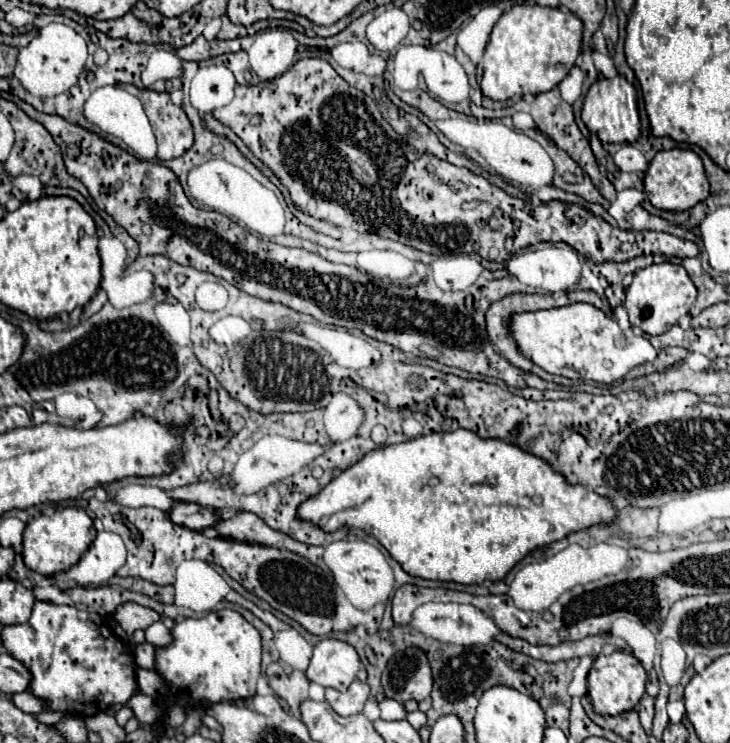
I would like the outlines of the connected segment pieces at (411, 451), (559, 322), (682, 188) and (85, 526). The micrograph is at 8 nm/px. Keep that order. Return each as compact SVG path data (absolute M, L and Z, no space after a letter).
M466 429L420 435L366 453L358 463L338 473L320 493L300 503L296 515L326 533L340 527L358 527L374 535L406 573L466 585L484 583L486 579L500 581L530 551L592 525L612 525L618 517L612 499L584 485L570 485L544 459L500 439L482 439Z
M588 303L514 315L510 333L522 353L544 371L604 385L624 379L624 375L634 367L650 363L658 357L658 351L648 343L646 337L634 335L632 329L620 329L614 319L606 317L600 309Z
M670 149L670 151L658 151L652 159L646 175L644 175L644 191L650 203L656 209L664 211L686 211L704 201L708 191L708 179L702 167L700 157L690 149Z
M64 507L58 509L54 515L46 517L34 517L26 529L24 529L24 563L32 571L52 577L56 573L68 571L72 565L78 563L78 559L84 555L84 551L90 547L92 539L96 537L96 529L92 519L86 515L84 509L78 507Z

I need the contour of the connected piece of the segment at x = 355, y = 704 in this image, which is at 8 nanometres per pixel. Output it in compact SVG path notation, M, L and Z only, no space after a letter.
M352 681L352 685L340 693L336 689L326 689L326 701L338 715L356 715L362 711L366 699L370 695L368 683L362 681Z

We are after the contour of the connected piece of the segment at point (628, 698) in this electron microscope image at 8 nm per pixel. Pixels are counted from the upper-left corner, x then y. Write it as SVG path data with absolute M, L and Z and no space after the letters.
M614 651L610 655L602 655L594 661L590 673L588 673L588 695L592 699L592 707L600 715L618 715L624 711L634 709L646 687L646 671L640 665L640 661L624 651Z

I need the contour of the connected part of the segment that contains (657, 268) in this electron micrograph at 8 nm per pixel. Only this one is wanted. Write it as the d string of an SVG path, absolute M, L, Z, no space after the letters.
M660 263L650 265L634 273L632 285L626 289L624 307L628 311L630 323L640 327L648 335L660 335L668 327L676 325L682 315L686 315L696 299L696 287L682 265Z

